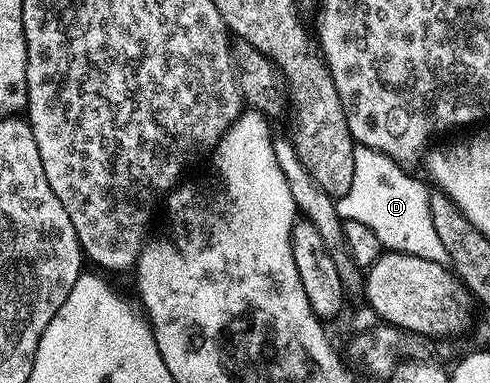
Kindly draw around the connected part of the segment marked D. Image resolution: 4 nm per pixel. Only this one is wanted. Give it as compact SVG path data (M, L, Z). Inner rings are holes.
M355 144L352 187L337 198L338 213L343 222L356 220L373 229L387 250L445 262L444 243L440 243L440 235L436 235L432 224L431 190L406 172L410 171L380 149Z

